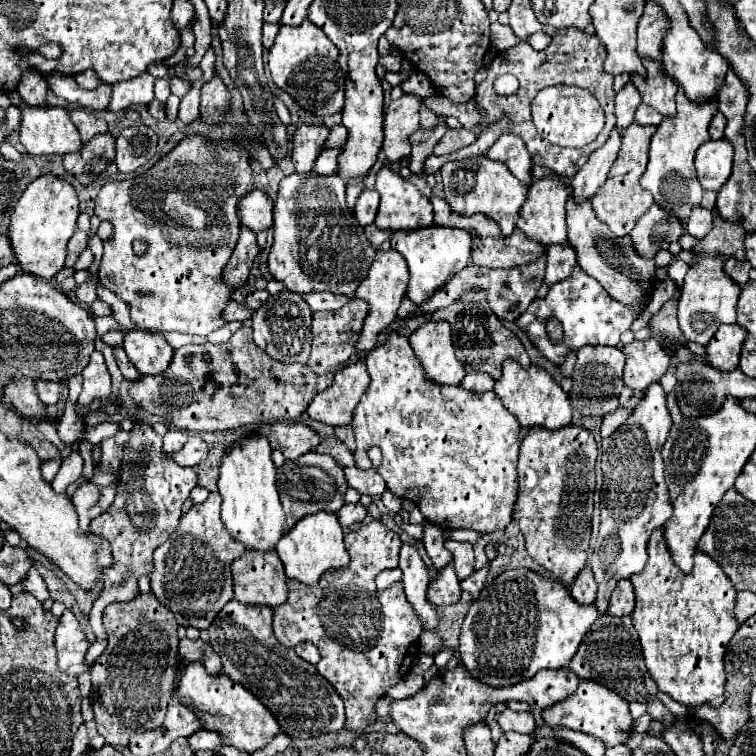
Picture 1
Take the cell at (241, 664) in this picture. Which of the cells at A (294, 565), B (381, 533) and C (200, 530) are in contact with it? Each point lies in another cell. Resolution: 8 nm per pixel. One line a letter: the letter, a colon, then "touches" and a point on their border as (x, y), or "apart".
A: apart
B: touches (336, 693)
C: touches (218, 613)

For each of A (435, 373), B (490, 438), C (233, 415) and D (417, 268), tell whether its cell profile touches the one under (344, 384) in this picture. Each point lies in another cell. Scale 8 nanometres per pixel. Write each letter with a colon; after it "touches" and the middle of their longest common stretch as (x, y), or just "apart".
A: apart
B: touches (364, 392)
C: touches (321, 391)
D: apart

